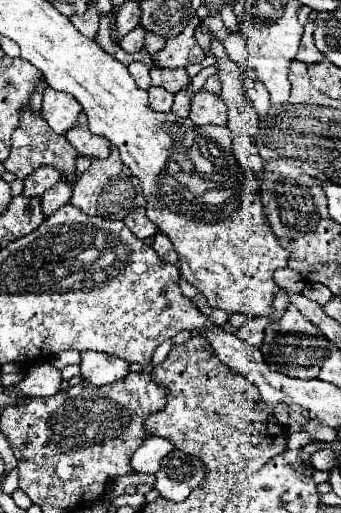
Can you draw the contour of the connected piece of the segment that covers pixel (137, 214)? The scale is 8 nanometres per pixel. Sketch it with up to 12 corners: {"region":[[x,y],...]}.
{"region":[[144,207],[124,217],[128,229],[140,239],[154,237],[156,225],[148,221]]}

